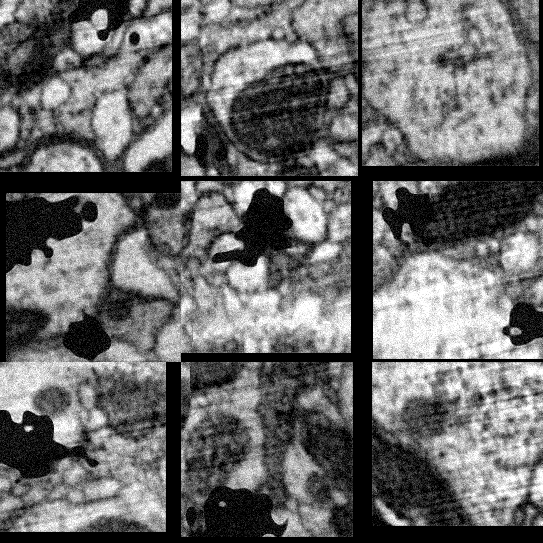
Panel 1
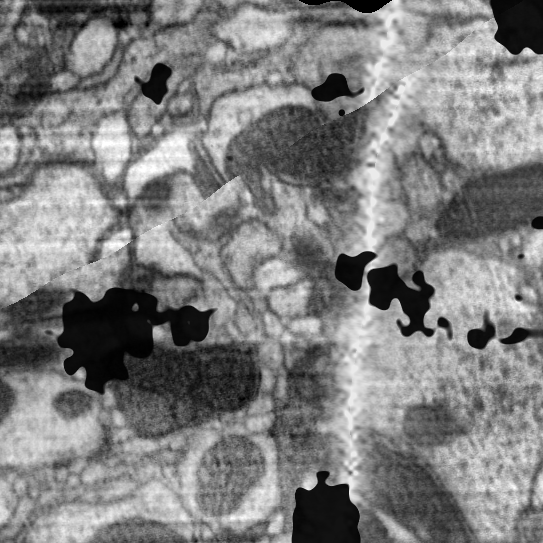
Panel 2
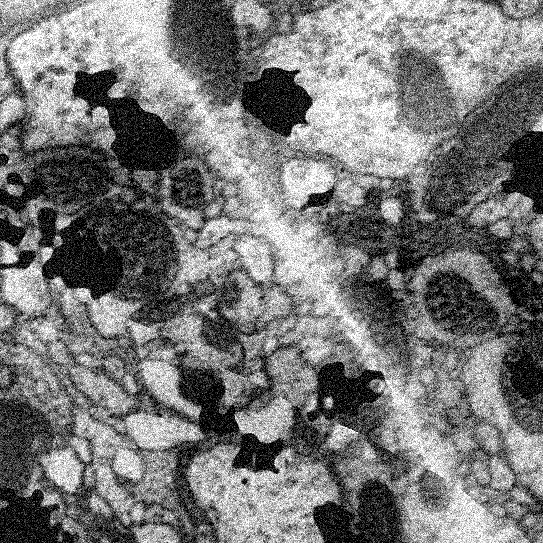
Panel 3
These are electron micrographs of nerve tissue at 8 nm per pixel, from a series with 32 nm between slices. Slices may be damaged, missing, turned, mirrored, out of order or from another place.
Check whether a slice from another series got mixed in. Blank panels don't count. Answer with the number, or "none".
none

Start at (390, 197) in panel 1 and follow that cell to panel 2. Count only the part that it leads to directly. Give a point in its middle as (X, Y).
(422, 184)

